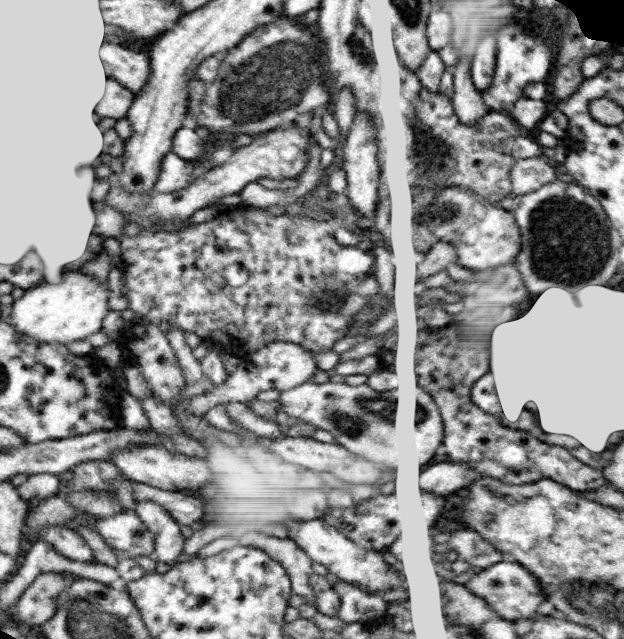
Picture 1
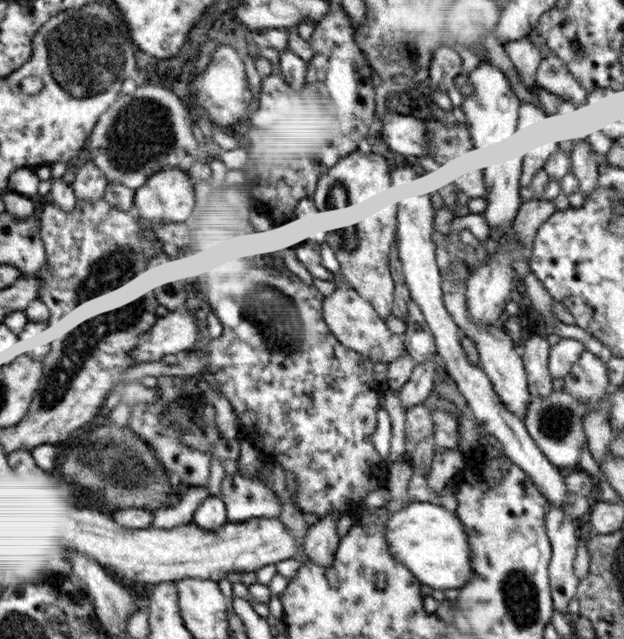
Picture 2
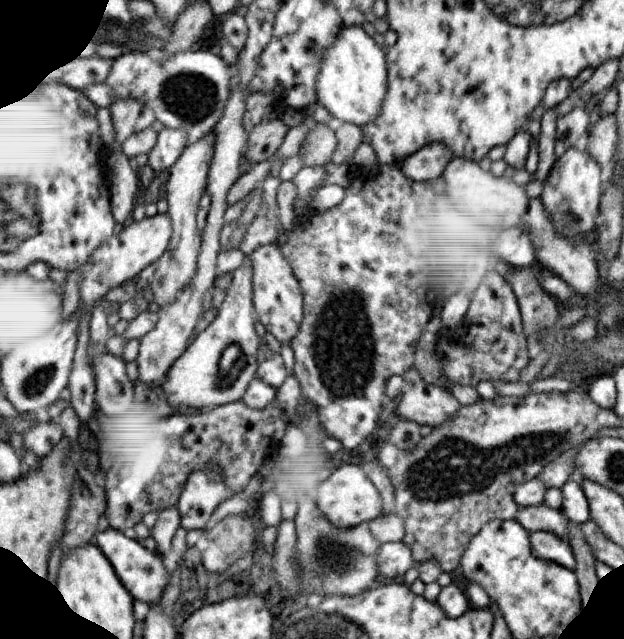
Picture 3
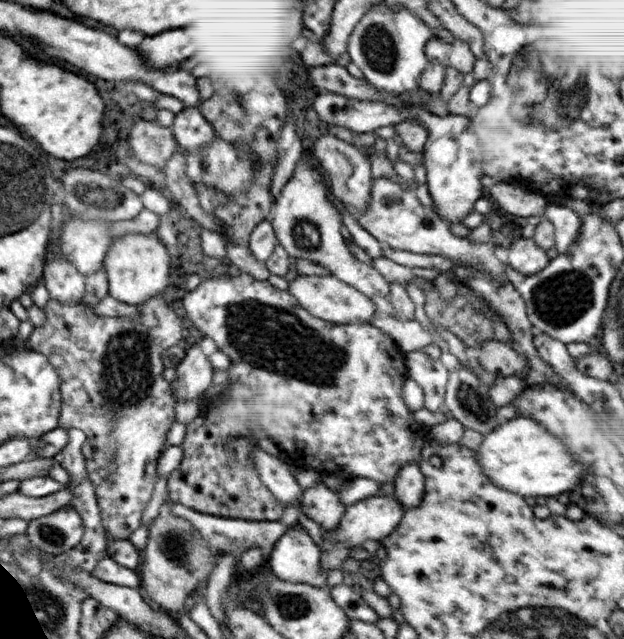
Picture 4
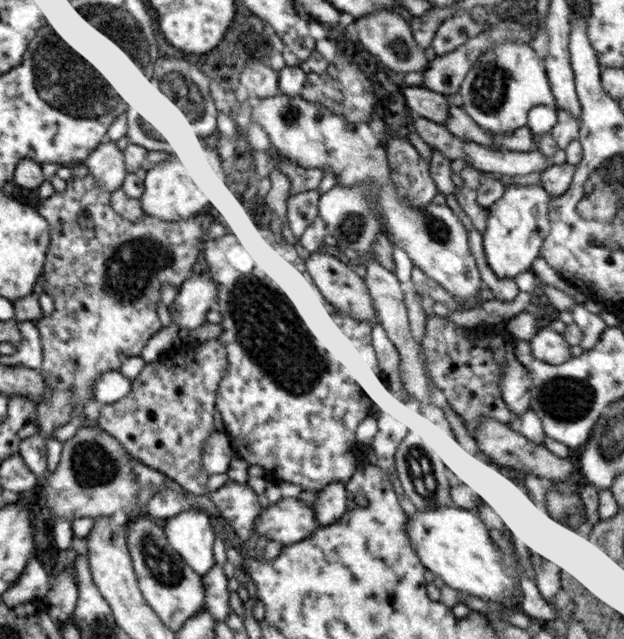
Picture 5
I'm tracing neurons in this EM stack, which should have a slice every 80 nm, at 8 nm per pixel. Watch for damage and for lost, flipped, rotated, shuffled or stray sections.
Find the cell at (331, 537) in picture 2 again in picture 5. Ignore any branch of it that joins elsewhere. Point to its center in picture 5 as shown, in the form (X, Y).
(331, 503)

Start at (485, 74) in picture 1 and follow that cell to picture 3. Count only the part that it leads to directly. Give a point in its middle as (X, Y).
(545, 544)

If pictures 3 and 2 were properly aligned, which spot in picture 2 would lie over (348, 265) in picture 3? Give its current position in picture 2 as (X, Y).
(322, 391)

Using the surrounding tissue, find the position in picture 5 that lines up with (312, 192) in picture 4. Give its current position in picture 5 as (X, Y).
(373, 191)

